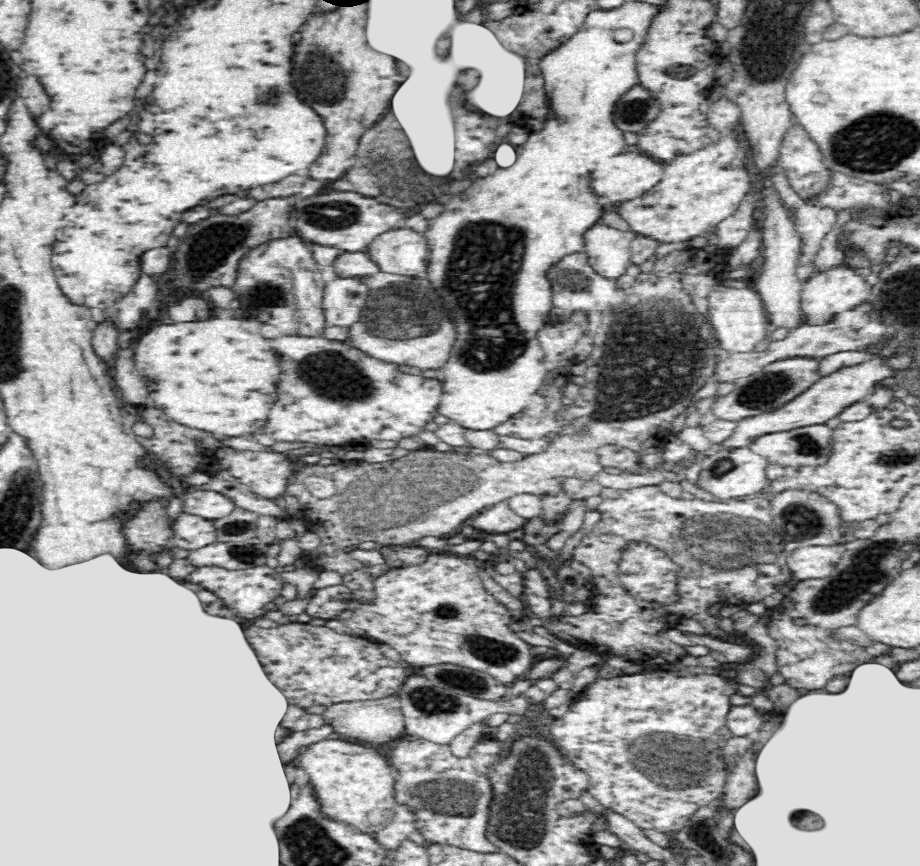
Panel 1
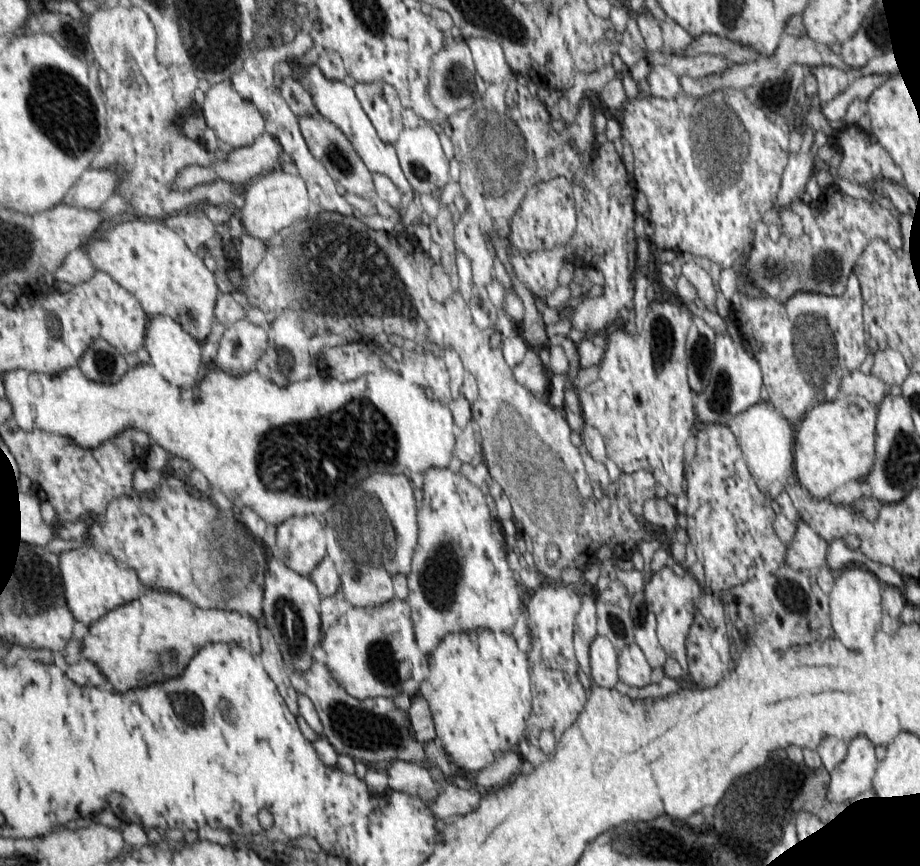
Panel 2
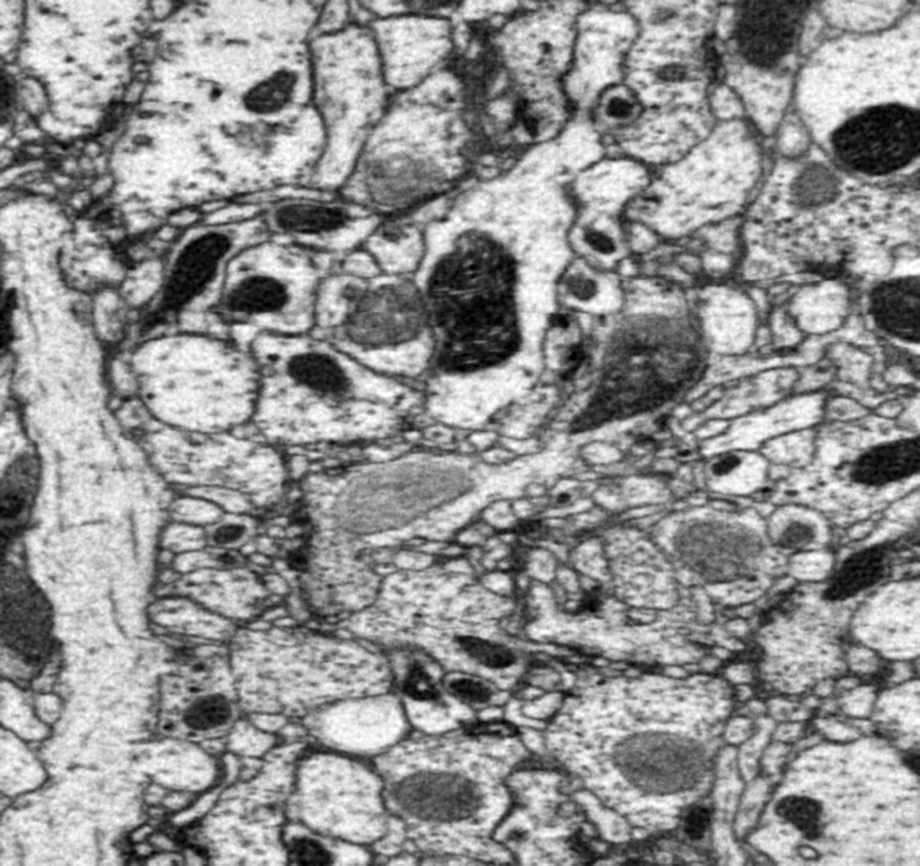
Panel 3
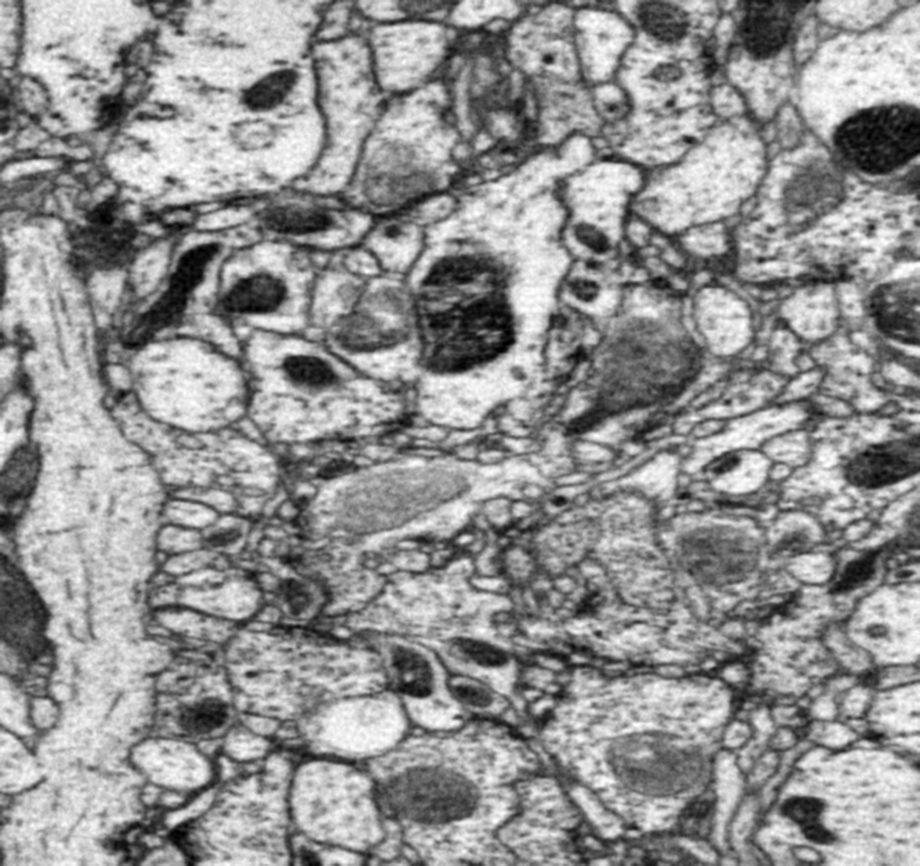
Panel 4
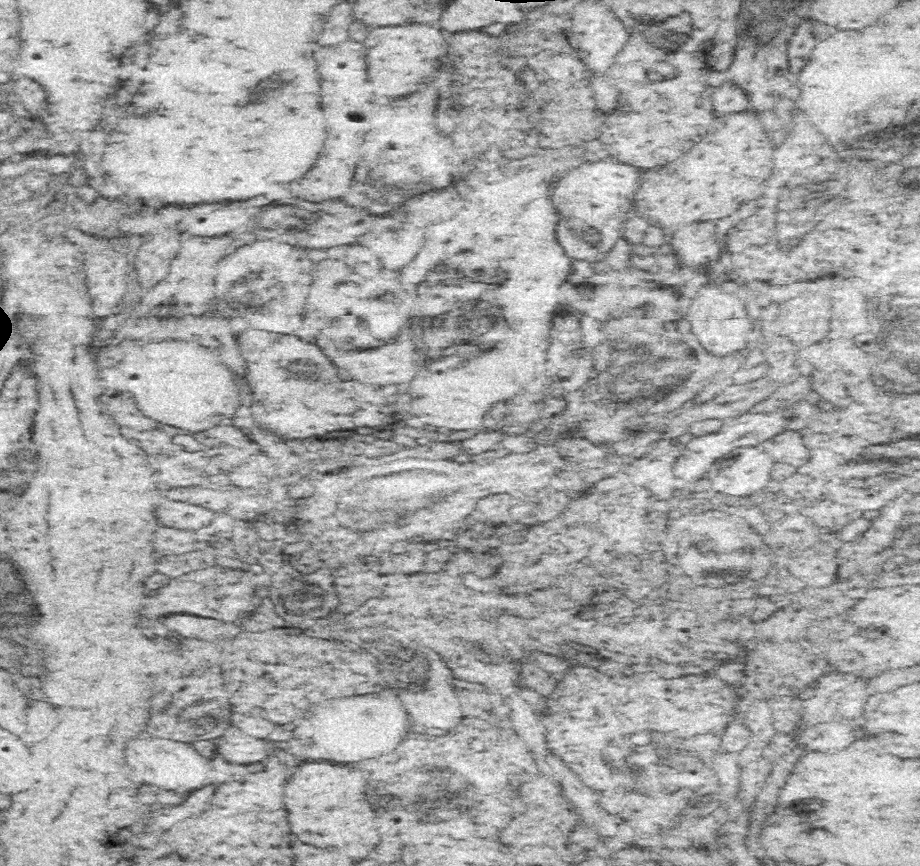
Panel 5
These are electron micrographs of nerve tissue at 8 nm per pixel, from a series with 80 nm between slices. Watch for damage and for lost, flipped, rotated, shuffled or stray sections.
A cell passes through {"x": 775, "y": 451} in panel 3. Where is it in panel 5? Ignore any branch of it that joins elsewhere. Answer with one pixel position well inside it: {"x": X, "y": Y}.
{"x": 787, "y": 448}

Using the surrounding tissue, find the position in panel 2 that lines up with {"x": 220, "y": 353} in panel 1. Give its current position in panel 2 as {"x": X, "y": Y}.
{"x": 449, "y": 686}

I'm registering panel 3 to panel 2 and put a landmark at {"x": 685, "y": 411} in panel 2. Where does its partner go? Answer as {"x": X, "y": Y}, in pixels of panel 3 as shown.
{"x": 419, "y": 655}

